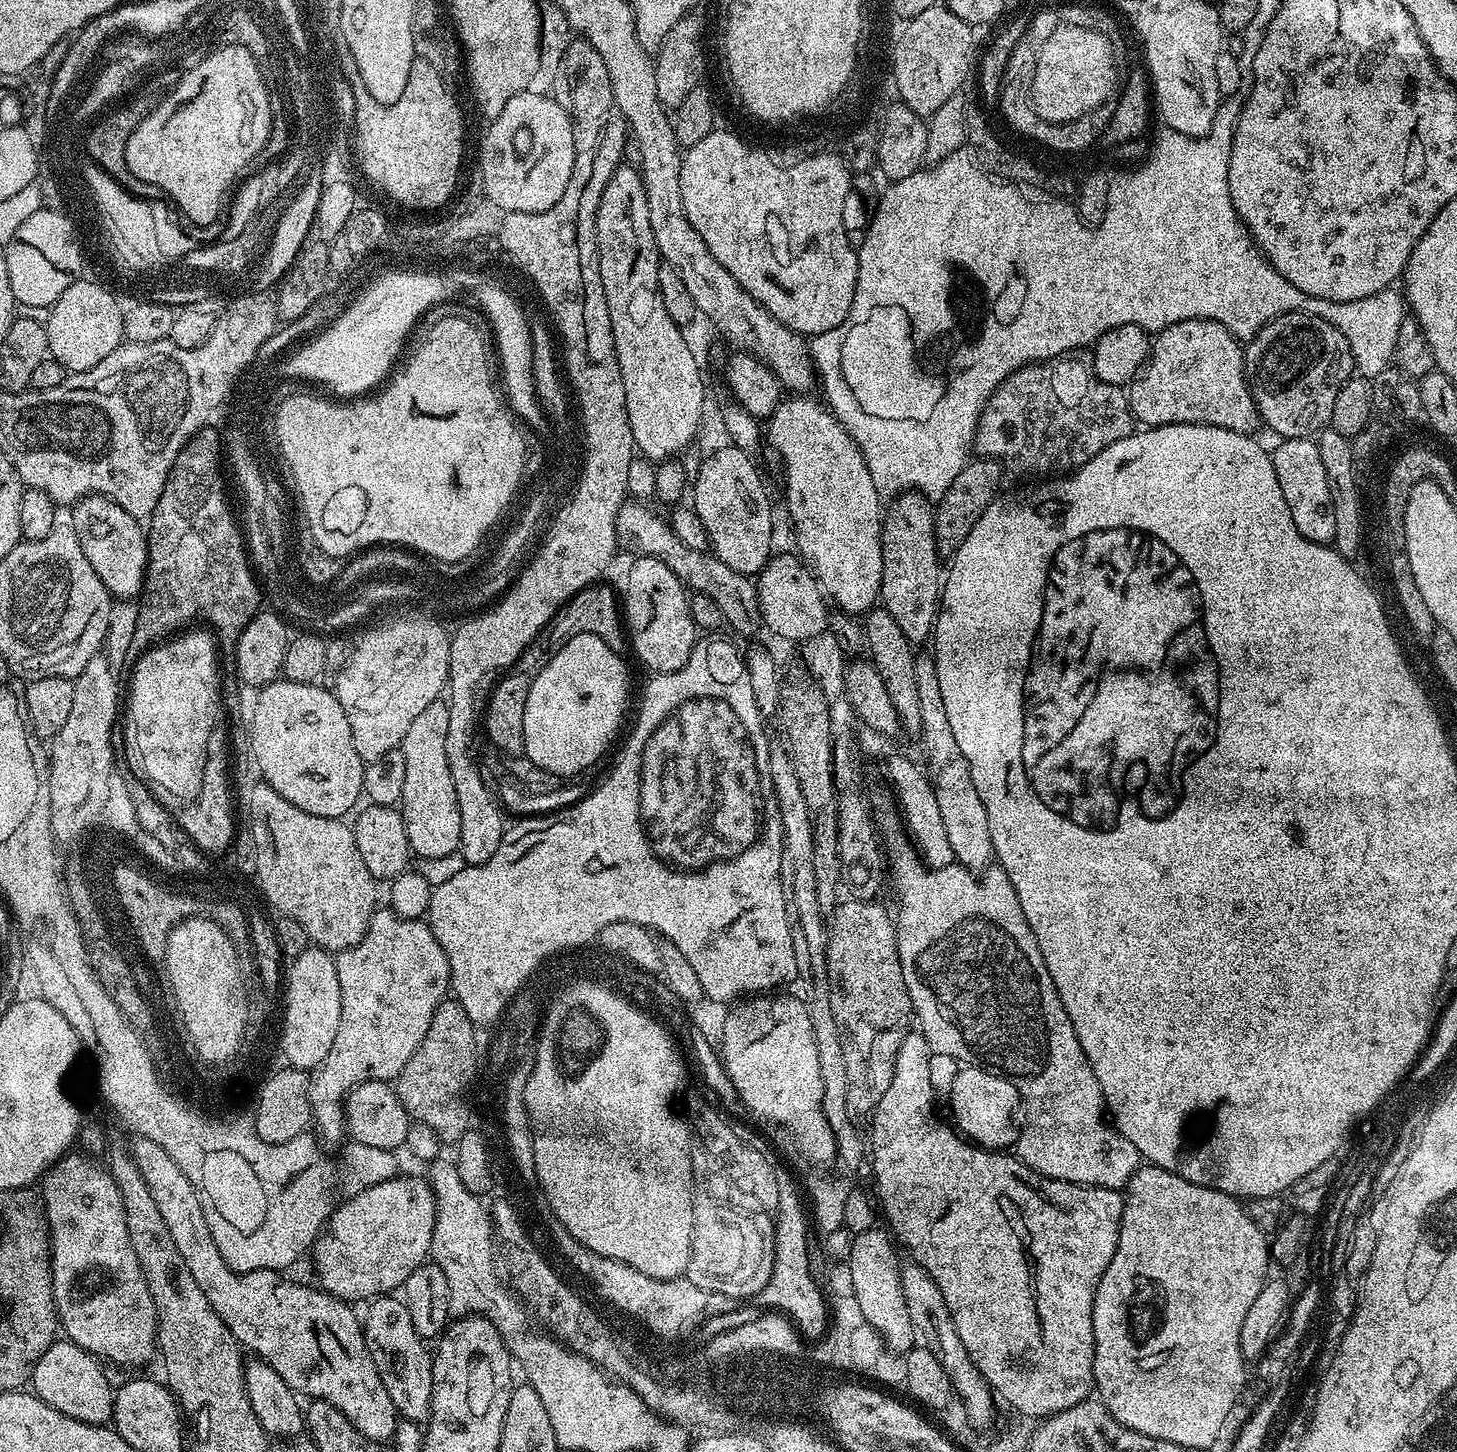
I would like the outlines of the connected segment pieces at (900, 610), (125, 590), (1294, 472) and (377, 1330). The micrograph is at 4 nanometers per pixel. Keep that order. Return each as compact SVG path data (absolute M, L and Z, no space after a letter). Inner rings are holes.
M885 519L882 538L882 606L898 619L902 632L914 640L928 633L932 617L940 611L942 568L936 549L936 524L932 520Z
M83 496L71 505L70 512L70 527L76 531L82 554L86 554L86 562L94 566L94 574L102 578L108 595L117 601L135 601L144 587L148 565L148 537L141 521L122 510L122 506L115 504L108 496Z
M1301 438L1279 441L1280 445L1271 449L1274 474L1278 474L1278 486L1282 486L1282 498L1290 506L1290 518L1298 526L1298 534L1319 544L1331 545L1336 538L1334 530L1334 506L1330 498L1330 482L1326 482L1326 469L1322 467L1322 454L1318 454L1316 440Z
M387 1295L375 1297L367 1305L368 1317L364 1320L364 1345L363 1347L370 1354L370 1358L374 1362L374 1366L378 1370L378 1374L382 1378L382 1382L386 1386L388 1393L390 1394L392 1401L396 1403L396 1411L401 1417L404 1416L408 1420L420 1420L420 1422L427 1421L428 1417L432 1414L432 1387L434 1386L434 1370L432 1364L426 1364L426 1358L422 1358L420 1354L420 1348L418 1348L418 1342L414 1338L414 1332L412 1332L412 1325L408 1321L408 1313L404 1312L405 1308L401 1308L400 1305L391 1302ZM388 1310L390 1310L390 1324L388 1324ZM384 1354L390 1354L390 1368L377 1368L384 1358ZM404 1354L404 1362L402 1366L408 1366L406 1372L398 1370L394 1372L396 1368L396 1362L400 1362ZM414 1370L414 1372L410 1372ZM394 1374L402 1374L406 1378L394 1378Z

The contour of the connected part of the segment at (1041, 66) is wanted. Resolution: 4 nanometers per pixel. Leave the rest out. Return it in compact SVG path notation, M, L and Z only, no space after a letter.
M1061 23L1039 47L1036 63L1032 69L1032 105L1044 120L1051 124L1065 124L1094 112L1100 100L1107 95L1112 85L1113 60L1109 60L1108 46L1100 36L1081 31L1078 24Z

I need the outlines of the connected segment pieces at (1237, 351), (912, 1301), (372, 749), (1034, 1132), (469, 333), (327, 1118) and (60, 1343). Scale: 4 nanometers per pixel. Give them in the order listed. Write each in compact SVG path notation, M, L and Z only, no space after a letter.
M1213 320L1174 322L1155 333L1150 344L1148 363L1132 381L1128 400L1132 404L1132 415L1141 425L1149 428L1200 424L1252 434L1260 426L1259 412L1244 376L1243 347L1228 328Z
M911 1258L900 1260L900 1274L912 1327L918 1330L921 1337L924 1335L928 1339L925 1340L927 1347L931 1348L942 1362L946 1374L952 1379L953 1393L964 1404L966 1416L976 1424L985 1424L997 1418L997 1401L994 1399L993 1390L988 1380L978 1370L978 1366L970 1358L966 1346L962 1346L962 1338L958 1338L958 1326L954 1326L950 1306L946 1306L946 1298L942 1298L942 1290L938 1290L938 1282L934 1282L934 1278L928 1271L918 1261Z
M401 618L376 632L366 628L360 635L348 661L334 676L334 691L342 710L346 710L358 758L367 762L399 748L410 722L430 702L441 699L450 666L450 636L443 627L443 623L431 620Z
M892 832L888 836L886 854L890 859L890 882L896 887L896 896L900 899L900 909L895 909L896 922L896 953L898 962L902 966L902 978L906 982L906 990L910 994L912 1011L918 1031L923 1034L933 1053L946 1054L959 1061L964 1066L979 1066L984 1069L1001 1073L1020 1091L1023 1107L1028 1107L1028 1125L1023 1125L1022 1131L1014 1145L1014 1155L1030 1170L1042 1174L1046 1178L1054 1178L1071 1184L1089 1184L1095 1188L1127 1189L1132 1181L1132 1175L1142 1166L1142 1157L1134 1142L1116 1131L1115 1127L1106 1119L1106 1105L1102 1086L1098 1086L1098 1078L1094 1078L1094 1070L1082 1050L1082 1042L1074 1034L1074 1022L1070 1022L1070 1014L1066 1014L1066 1006L1062 1006L1062 998L1054 986L1054 978L1050 978L1050 970L1046 970L1046 962L1042 957L1042 950L1038 950L1038 938L1034 938L1034 930L1030 930L1030 922L1026 922L1026 914L1022 914L1022 902L1018 902L1018 894L1005 874L1004 869L992 866L983 873L984 880L975 871L965 868L957 862L941 868L926 866L918 855L917 850L907 837Z
M464 316L440 318L423 333L412 359L404 360L375 394L368 394L351 402L323 398L319 404L316 404L318 400L292 400L292 404L284 404L284 412L280 412L280 445L284 450L282 460L284 464L288 463L292 470L293 477L291 476L290 480L297 488L300 504L308 509L312 523L317 525L315 537L319 551L324 552L329 558L335 558L371 549L374 544L386 543L384 545L407 548L425 557L432 552L436 552L437 558L471 557L477 551L476 540L486 540L492 516L496 516L496 512L504 508L504 500L508 500L508 492L512 492L516 476L520 476L521 469L526 465L526 436L524 432L520 433L521 425L514 419L498 391L495 343L487 333L484 334Z
M388 906L377 907L362 942L344 952L335 953L334 959L338 970L338 990L342 994L338 1034L334 1034L334 1046L330 1046L330 1054L315 1069L308 1086L314 1128L317 1128L315 1131L328 1140L345 1139L342 1105L352 1089L367 1080L392 1082L400 1075L402 1066L410 1062L414 1050L418 1050L422 1038L426 1038L426 1030L438 1006L449 995L452 979L446 954L442 946L438 946L438 938L434 938L427 923L423 919L400 917Z
M60 1338L32 1367L30 1388L37 1398L46 1402L46 1406L54 1406L54 1410L70 1418L78 1418L78 1422L107 1425L112 1419L114 1384L112 1386L108 1381L103 1367L105 1365L91 1352L79 1348L67 1338Z

